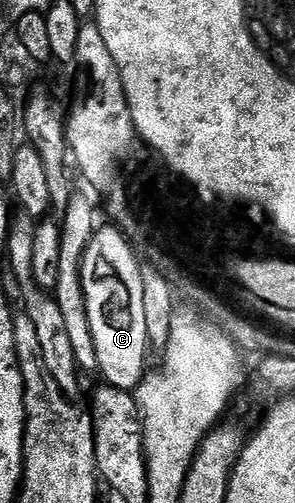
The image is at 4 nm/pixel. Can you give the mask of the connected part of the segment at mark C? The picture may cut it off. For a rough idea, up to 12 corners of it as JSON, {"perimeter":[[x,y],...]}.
{"perimeter":[[97,228],[80,271],[99,376],[135,390],[148,357],[141,258]]}

